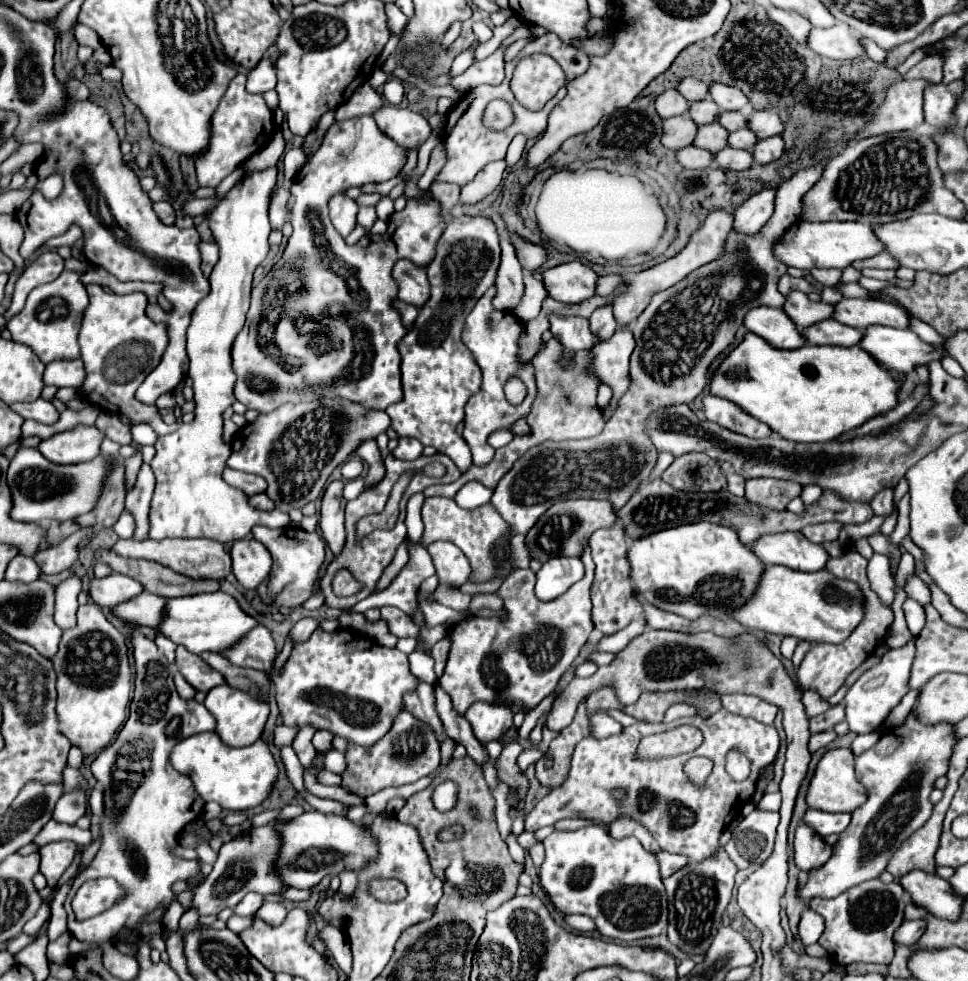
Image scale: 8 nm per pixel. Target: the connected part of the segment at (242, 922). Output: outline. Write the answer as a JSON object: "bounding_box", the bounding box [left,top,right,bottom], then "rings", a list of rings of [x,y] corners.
{"bounding_box":[226,914,252,932],"rings":[[[236,914],[226,920],[226,928],[234,928],[234,932],[242,932],[250,924],[252,924],[252,918],[242,918],[242,916],[236,916]]]}

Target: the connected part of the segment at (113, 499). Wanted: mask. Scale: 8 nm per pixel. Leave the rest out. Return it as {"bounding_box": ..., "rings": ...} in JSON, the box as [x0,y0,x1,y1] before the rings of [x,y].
{"bounding_box":[76,462,126,528],"rings":[[[118,462],[112,470],[112,474],[106,480],[104,492],[96,504],[96,508],[88,514],[78,516],[76,520],[80,522],[80,526],[88,528],[88,526],[112,526],[118,516],[124,510],[124,498],[126,498],[126,490],[124,490],[124,466]]]}

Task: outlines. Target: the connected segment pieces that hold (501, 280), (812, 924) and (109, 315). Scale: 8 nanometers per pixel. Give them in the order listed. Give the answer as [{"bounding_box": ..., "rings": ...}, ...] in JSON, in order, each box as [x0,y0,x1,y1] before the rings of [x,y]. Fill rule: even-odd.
[{"bounding_box":[492,236,524,312],"rings":[[[502,236],[500,246],[502,246],[502,264],[500,264],[498,278],[496,278],[498,294],[492,300],[492,306],[494,310],[512,312],[520,304],[522,294],[524,294],[524,280],[522,280],[524,272],[516,258],[516,248],[510,244],[506,236]]]},{"bounding_box":[798,906,824,946],"rings":[[[806,906],[806,910],[802,912],[802,920],[798,924],[798,934],[800,934],[802,942],[804,942],[804,946],[814,944],[820,938],[822,932],[824,932],[824,920],[822,920],[822,916],[818,916],[814,910],[810,910]]]},{"bounding_box":[80,283,178,436],"rings":[[[94,283],[86,286],[86,290],[90,294],[90,304],[82,316],[80,328],[80,358],[86,368],[86,380],[82,382],[80,392],[90,404],[104,412],[124,414],[132,424],[150,424],[158,436],[174,432],[178,424],[164,424],[158,408],[136,402],[135,398],[136,388],[154,370],[154,366],[158,366],[162,352],[166,350],[166,326],[146,318],[144,310],[148,300],[142,292],[120,296]]]}]

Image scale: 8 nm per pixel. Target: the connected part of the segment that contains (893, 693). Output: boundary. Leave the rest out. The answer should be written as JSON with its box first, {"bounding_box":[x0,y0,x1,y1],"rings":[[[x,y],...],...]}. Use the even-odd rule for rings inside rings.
{"bounding_box":[844,642,916,734],"rings":[[[914,642],[902,648],[896,648],[896,650],[888,650],[876,666],[862,672],[862,676],[852,684],[852,688],[848,688],[844,696],[844,710],[846,710],[846,722],[852,732],[868,734],[868,732],[878,730],[882,722],[886,720],[886,716],[890,714],[890,710],[900,704],[902,696],[910,690],[908,680],[910,680],[910,668],[914,662],[914,654],[916,654]]]}

